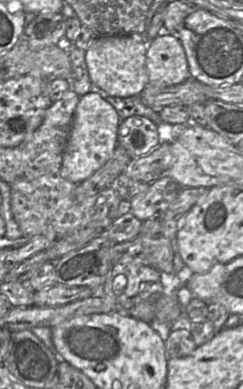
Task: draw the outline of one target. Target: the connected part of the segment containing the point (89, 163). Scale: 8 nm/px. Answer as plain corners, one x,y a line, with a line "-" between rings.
89,92
80,96
69,130
59,174
79,184
93,175
113,155
118,145
117,133
121,119
115,108
100,95

